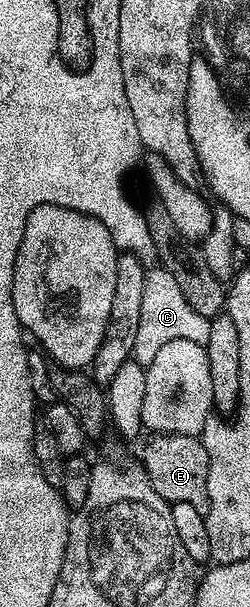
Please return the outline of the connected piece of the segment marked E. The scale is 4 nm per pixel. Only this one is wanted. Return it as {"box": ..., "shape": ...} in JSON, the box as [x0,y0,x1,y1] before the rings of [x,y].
{"box":[140,433,211,514],"shape":[[[155,433],[142,450],[140,465],[146,471],[146,478],[160,492],[160,496],[171,504],[192,504],[196,512],[206,514],[210,511],[208,496],[208,476],[210,475],[211,451],[204,448],[201,437],[193,434]]]}

